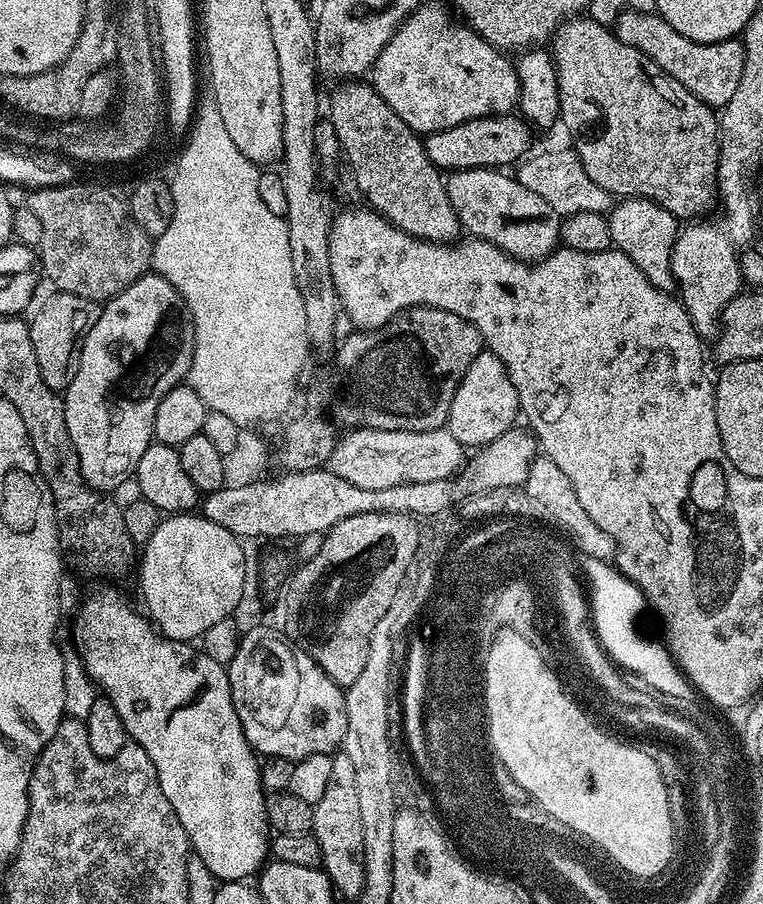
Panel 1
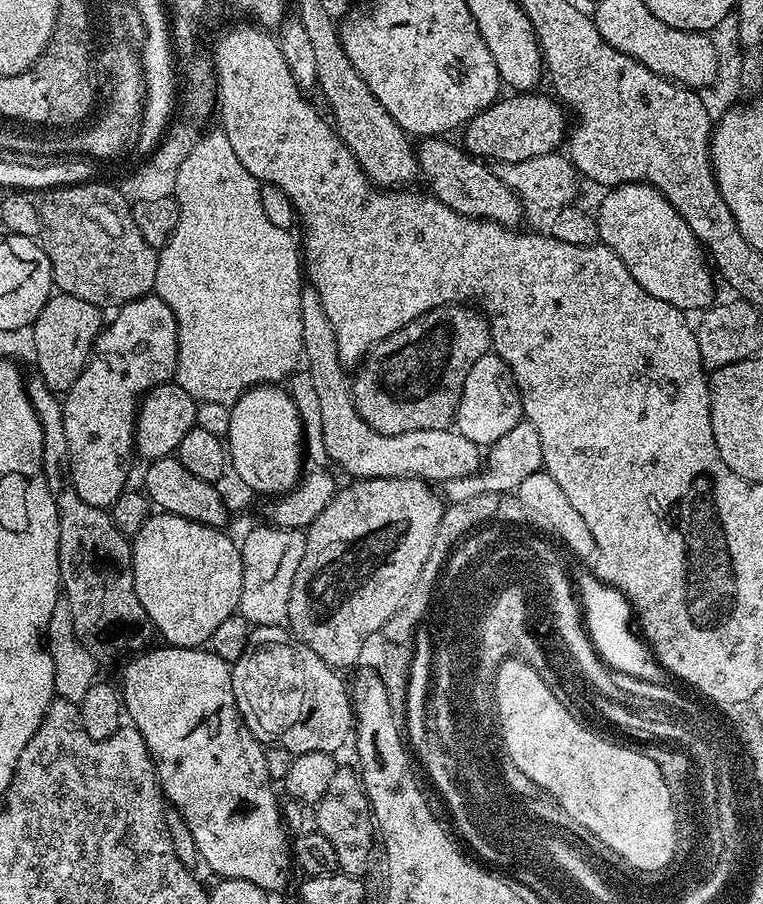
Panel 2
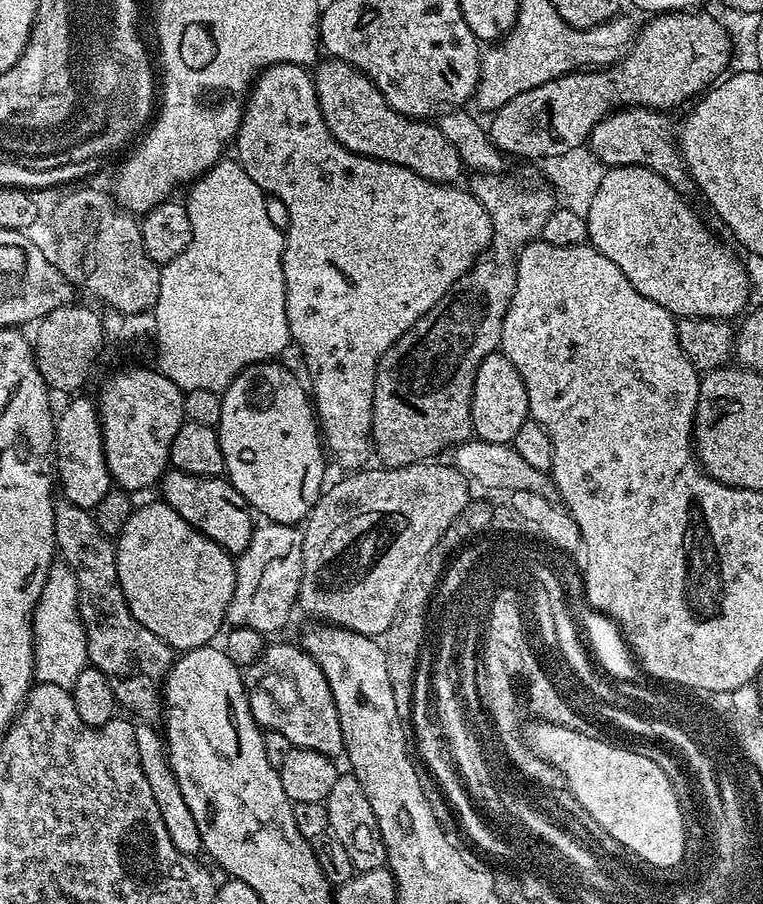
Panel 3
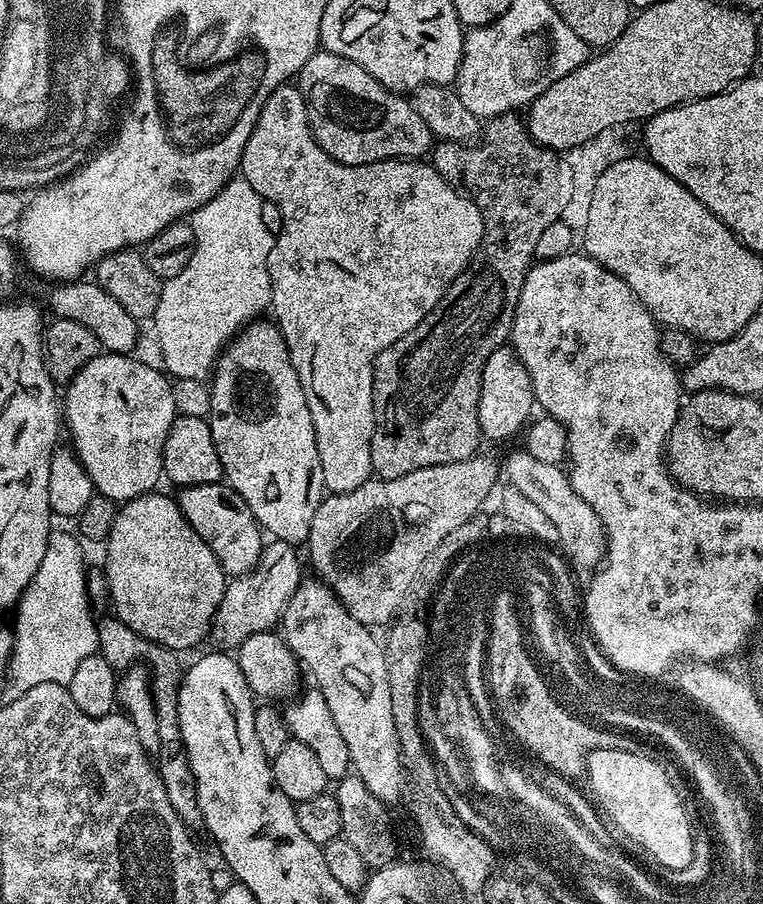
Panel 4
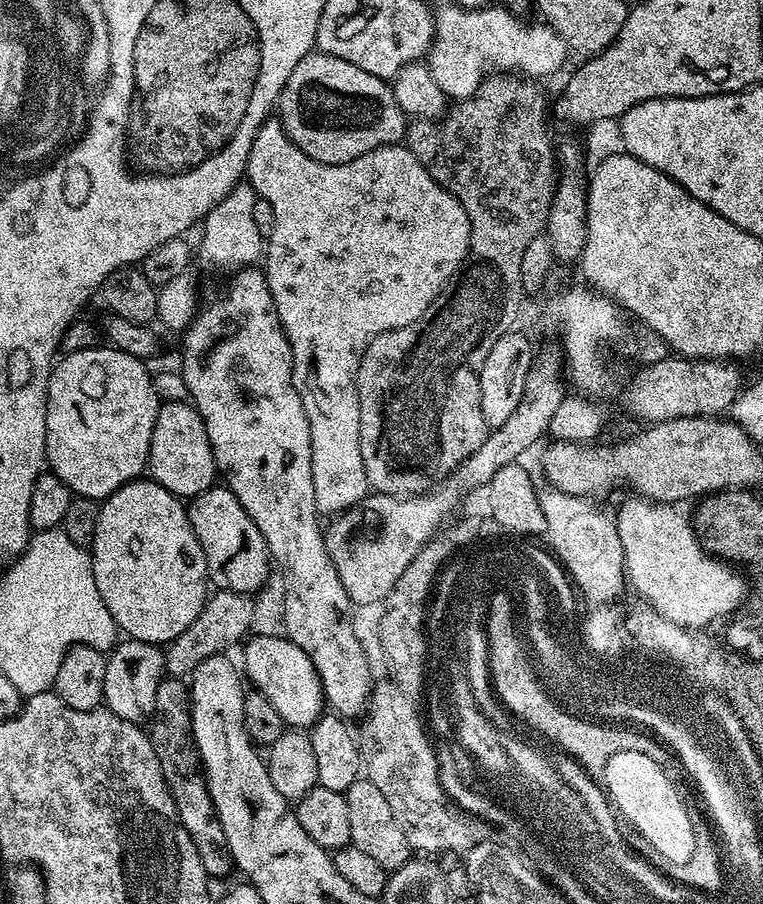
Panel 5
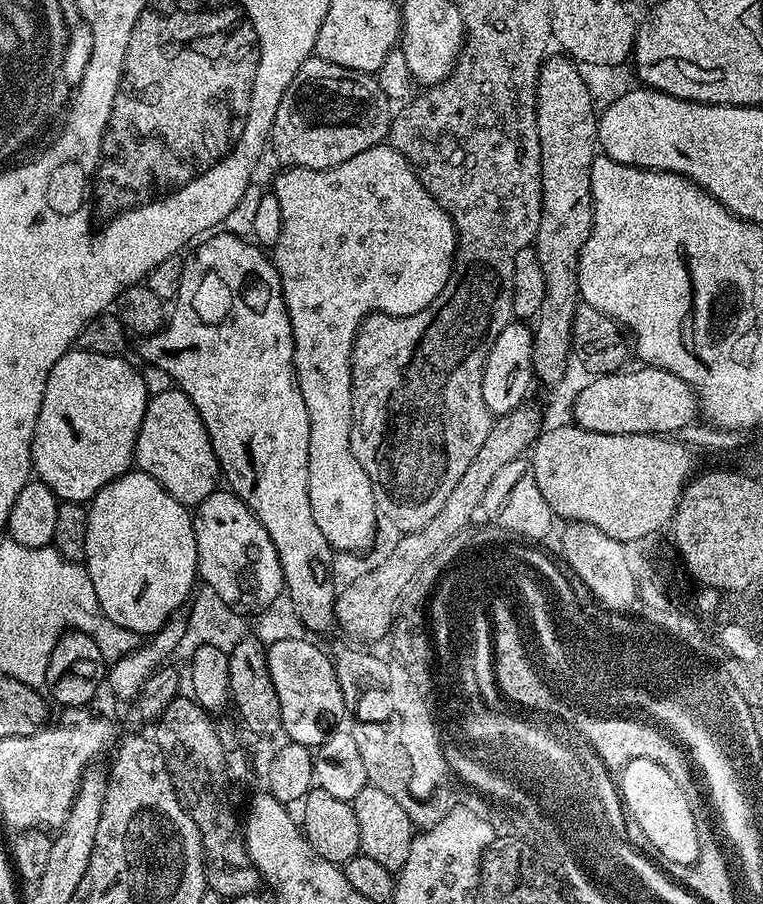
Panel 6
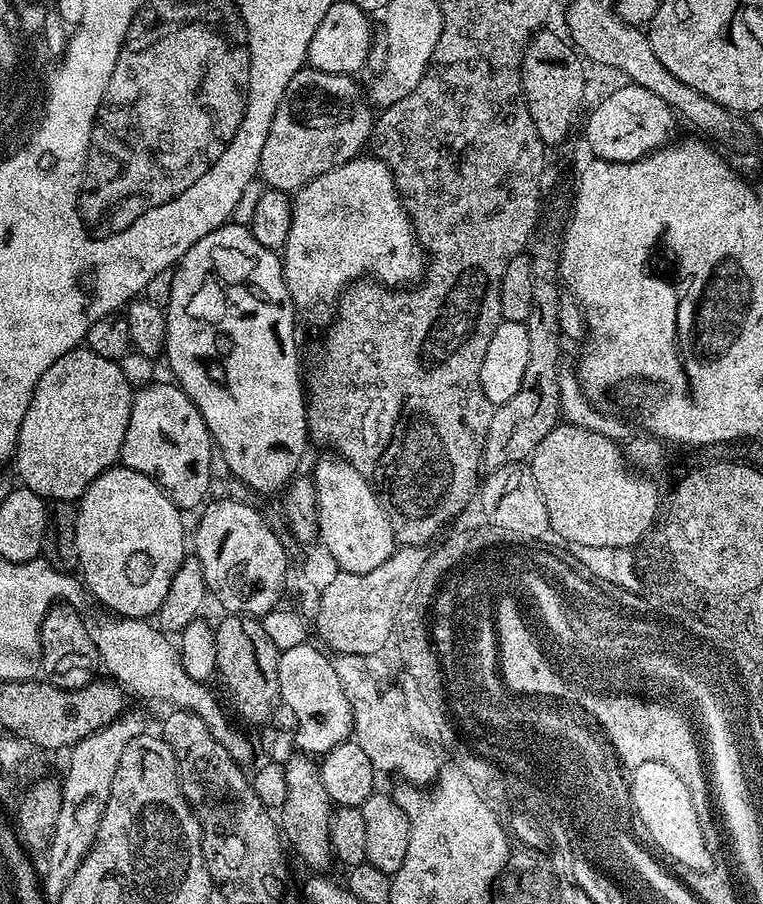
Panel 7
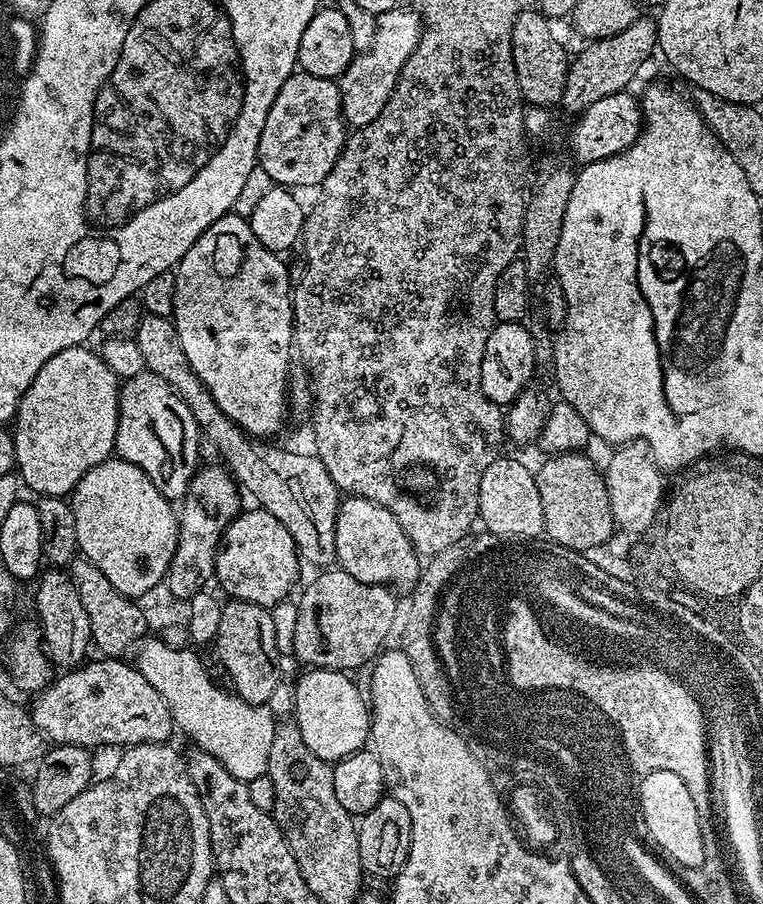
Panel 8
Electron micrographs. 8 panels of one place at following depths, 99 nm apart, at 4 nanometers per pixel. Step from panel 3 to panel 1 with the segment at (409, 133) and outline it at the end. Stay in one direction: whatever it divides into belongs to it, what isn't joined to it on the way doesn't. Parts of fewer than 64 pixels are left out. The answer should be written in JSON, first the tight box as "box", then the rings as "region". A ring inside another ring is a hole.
{"box":[444,168,561,262],"region":[[[460,168],[456,172],[448,172],[444,181],[446,194],[449,196],[449,204],[453,207],[461,229],[469,237],[477,240],[485,240],[498,250],[502,250],[507,256],[515,260],[526,260],[535,262],[555,252],[560,244],[560,221],[561,217],[534,190],[526,190],[522,182],[517,180],[515,175],[508,176],[504,170],[494,168]]]}

